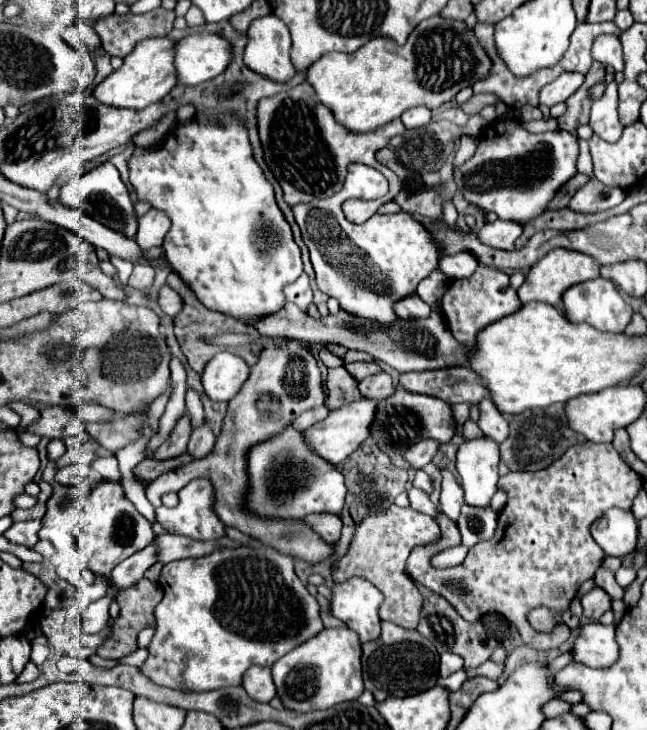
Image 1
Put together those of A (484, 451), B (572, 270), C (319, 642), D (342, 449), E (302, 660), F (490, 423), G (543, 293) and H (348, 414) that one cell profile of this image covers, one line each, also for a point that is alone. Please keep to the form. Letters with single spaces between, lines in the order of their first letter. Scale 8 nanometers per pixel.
A
B G
C E
D H
F

